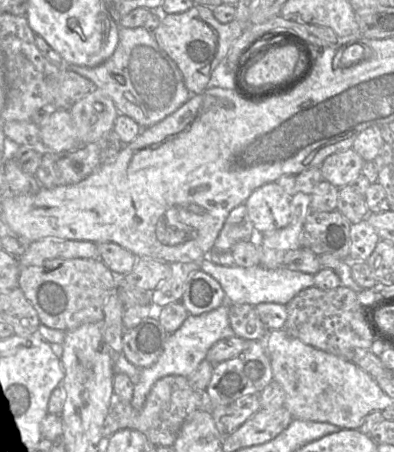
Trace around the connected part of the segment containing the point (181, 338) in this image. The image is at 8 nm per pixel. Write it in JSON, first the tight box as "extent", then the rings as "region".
{"extent":[130,301,235,408],"region":[[[225,301],[218,308],[198,316],[189,314],[182,326],[168,335],[164,350],[158,360],[150,367],[140,369],[140,378],[134,386],[133,397],[130,401],[133,408],[143,407],[147,395],[156,381],[168,375],[188,377],[205,360],[209,349],[219,340],[235,337],[230,321],[229,312],[232,304]]]}

